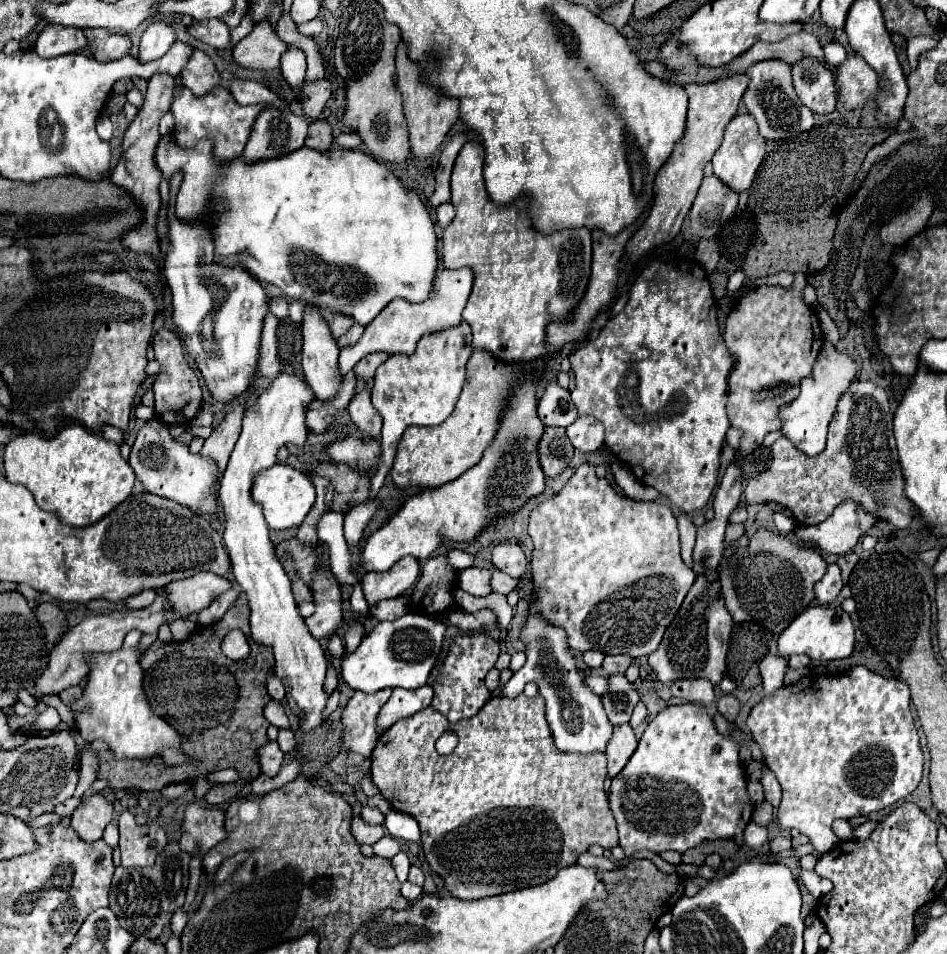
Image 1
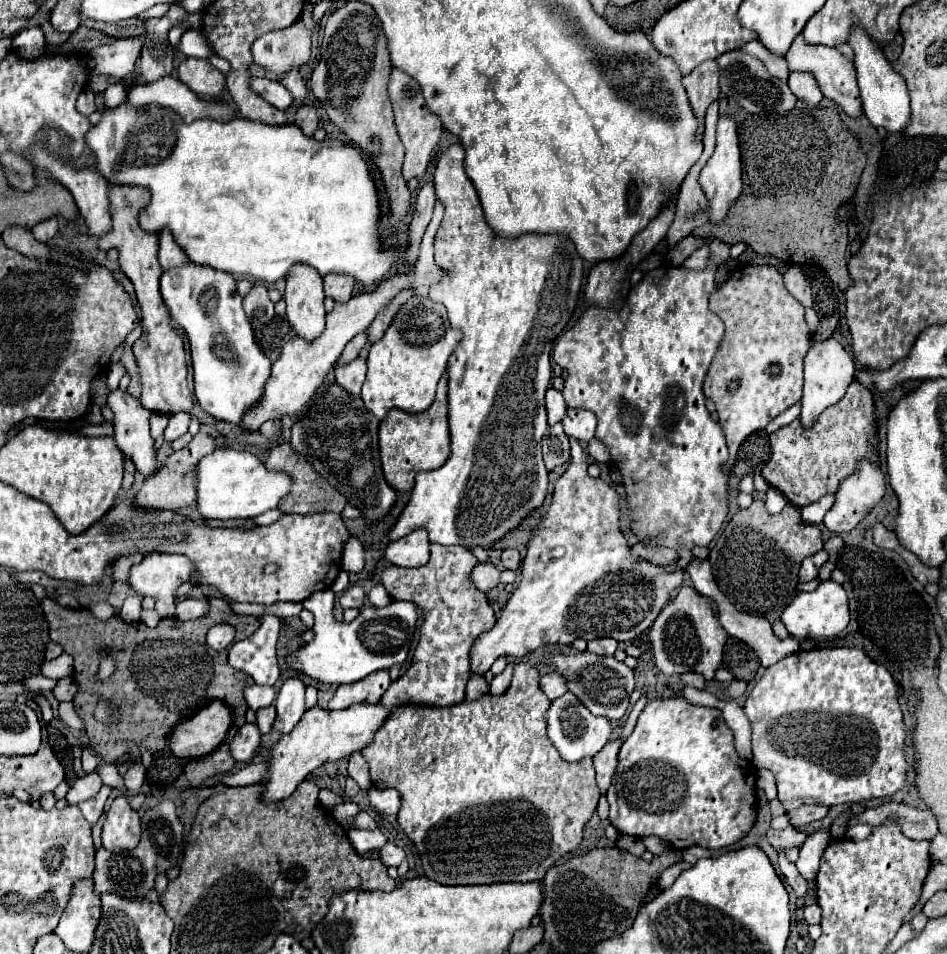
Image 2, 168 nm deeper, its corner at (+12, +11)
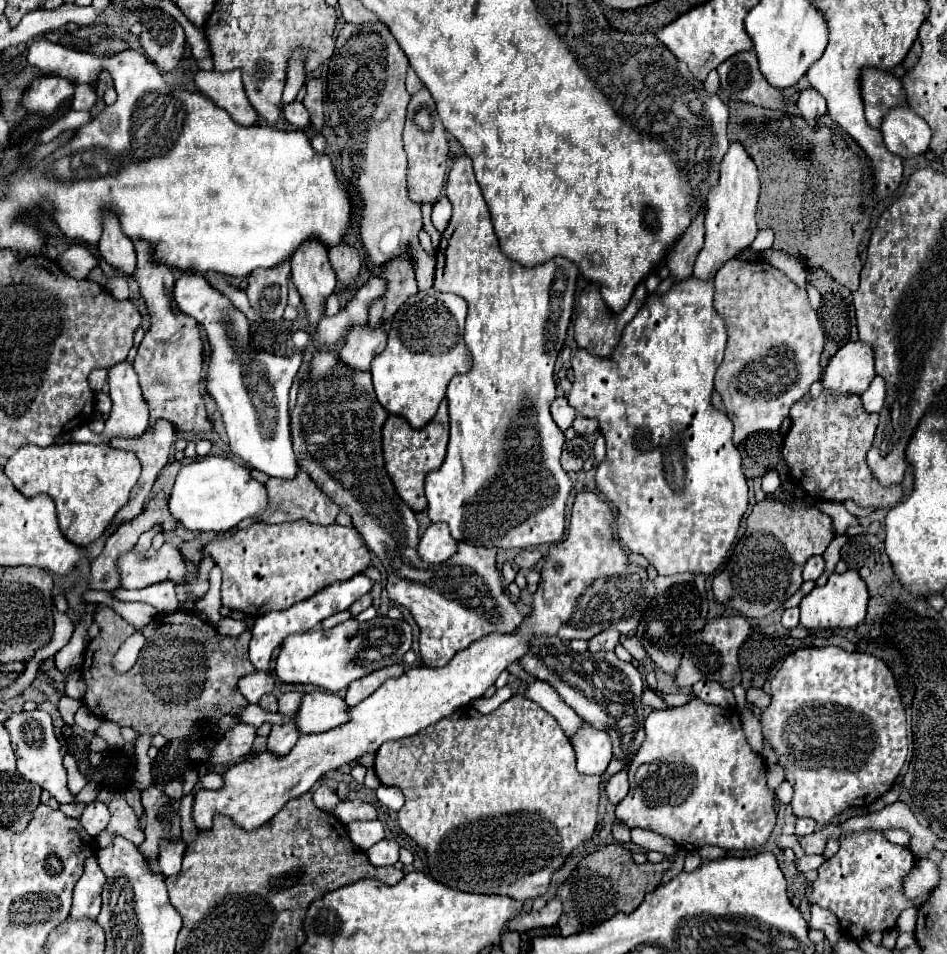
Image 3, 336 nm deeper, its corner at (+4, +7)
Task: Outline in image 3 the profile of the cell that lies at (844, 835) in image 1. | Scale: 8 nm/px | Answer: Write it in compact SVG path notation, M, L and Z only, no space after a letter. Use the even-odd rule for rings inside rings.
M797 818L795 820L795 834L797 836L807 836L817 830L817 822L813 818Z

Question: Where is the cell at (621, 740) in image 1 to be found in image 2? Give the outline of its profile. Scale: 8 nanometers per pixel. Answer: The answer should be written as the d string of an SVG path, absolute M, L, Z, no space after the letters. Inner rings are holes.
M607 742L605 748L593 758L595 764L595 772L597 772L597 786L601 790L601 794L607 794L607 788L611 786L611 778L617 766L617 752L621 748L621 742Z

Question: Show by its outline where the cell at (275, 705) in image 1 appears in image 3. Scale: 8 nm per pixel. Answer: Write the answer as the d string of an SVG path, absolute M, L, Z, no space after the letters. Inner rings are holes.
M255 670L253 674L247 674L239 680L239 690L251 704L257 704L263 694L271 694L273 686L275 686L273 676L261 674L259 670Z

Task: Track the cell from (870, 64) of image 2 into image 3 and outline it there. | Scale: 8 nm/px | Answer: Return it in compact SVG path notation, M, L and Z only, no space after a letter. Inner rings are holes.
M893 106L881 122L881 132L889 150L901 158L921 154L929 148L931 128L907 106Z

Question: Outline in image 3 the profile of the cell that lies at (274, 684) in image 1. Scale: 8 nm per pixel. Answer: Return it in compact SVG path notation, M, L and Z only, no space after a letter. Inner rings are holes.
M357 574L345 582L335 582L333 586L327 586L321 594L315 594L313 598L309 598L307 602L299 602L299 604L293 604L291 608L287 610L281 610L281 612L269 612L269 614L263 614L255 620L253 624L253 640L251 640L251 664L261 670L261 672L269 672L269 664L271 664L271 654L277 646L281 646L281 642L291 636L291 634L303 634L307 630L311 630L315 624L319 624L321 620L325 620L327 616L335 614L335 612L341 612L341 610L347 610L353 602L357 602L361 596L365 596L373 586L373 580L369 582L367 576L363 574Z

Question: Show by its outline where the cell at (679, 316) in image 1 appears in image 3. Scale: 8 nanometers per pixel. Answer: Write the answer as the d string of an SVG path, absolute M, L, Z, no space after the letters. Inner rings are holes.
M687 278L681 280L677 286L673 286L665 294L649 294L637 316L625 326L617 346L613 352L605 358L597 358L589 354L587 350L577 350L573 356L573 372L575 372L575 382L571 392L567 394L569 404L585 418L595 418L599 420L599 430L605 436L607 442L607 456L605 460L597 466L597 486L599 490L617 506L617 532L623 542L631 552L643 554L649 564L657 568L661 576L675 576L683 572L703 572L703 574L713 574L719 570L723 564L735 536L741 524L741 518L749 506L749 496L747 496L747 482L745 474L741 468L741 454L733 446L731 436L733 436L733 424L731 420L713 408L711 404L711 392L713 392L713 378L715 372L723 360L723 350L727 342L727 324L723 316L713 308L713 278L699 280L699 278Z

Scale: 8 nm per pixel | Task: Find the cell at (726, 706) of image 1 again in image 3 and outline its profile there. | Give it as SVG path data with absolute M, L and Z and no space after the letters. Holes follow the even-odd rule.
M749 688L749 690L747 690L747 702L763 708L763 706L769 704L769 694L765 694L765 692L759 690L759 688Z

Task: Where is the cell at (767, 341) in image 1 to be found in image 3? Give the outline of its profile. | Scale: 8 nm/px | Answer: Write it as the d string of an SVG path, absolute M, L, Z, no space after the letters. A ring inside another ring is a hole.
M729 260L717 274L715 274L715 308L721 312L721 316L725 318L727 322L727 334L729 334L729 340L727 340L727 348L725 348L725 358L717 370L717 376L715 376L715 390L721 394L723 398L723 404L725 404L725 410L727 410L727 416L731 418L733 426L735 426L735 434L733 434L733 444L739 446L739 440L745 440L749 434L753 432L777 432L781 422L789 416L789 410L795 402L799 402L807 392L809 392L809 386L813 382L817 382L821 378L821 366L819 366L819 356L821 356L821 350L823 350L823 342L825 342L825 332L819 324L819 318L817 318L817 312L809 306L809 300L807 300L807 292L803 288L797 288L785 272L773 268L769 262L741 262L741 260Z

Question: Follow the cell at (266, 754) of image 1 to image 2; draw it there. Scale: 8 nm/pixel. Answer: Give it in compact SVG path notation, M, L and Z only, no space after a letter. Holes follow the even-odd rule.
M245 722L235 734L235 738L231 740L231 756L239 762L249 762L259 748L259 738L261 738L261 732L257 724Z

